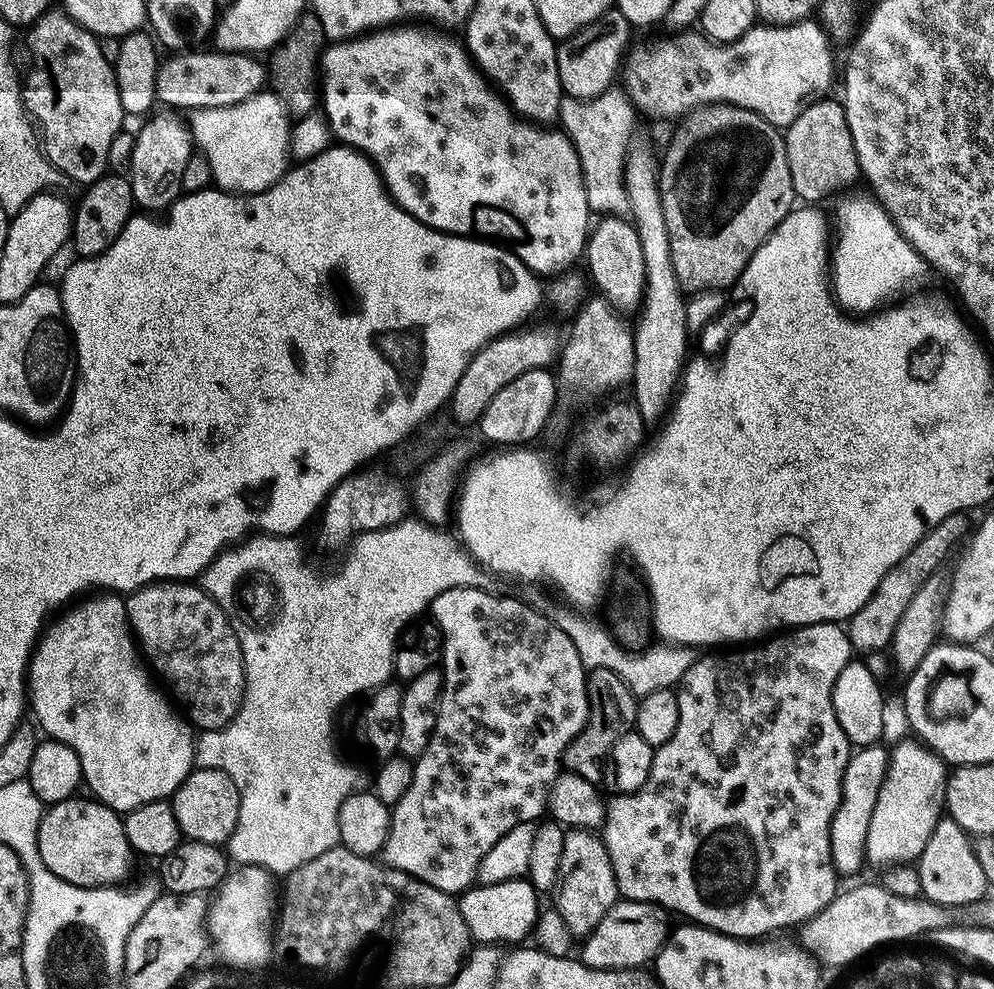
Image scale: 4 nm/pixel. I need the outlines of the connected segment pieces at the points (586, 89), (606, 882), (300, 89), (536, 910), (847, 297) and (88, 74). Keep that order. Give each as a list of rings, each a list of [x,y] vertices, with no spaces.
[[[609,10],[603,12],[601,16],[598,17],[594,22],[590,22],[581,30],[581,32],[576,32],[573,36],[567,36],[566,39],[559,41],[556,45],[556,61],[558,62],[558,78],[560,79],[560,91],[565,96],[572,96],[575,99],[580,100],[588,100],[593,99],[595,96],[602,94],[608,88],[613,87],[614,81],[612,80],[615,78],[617,79],[618,73],[621,71],[622,68],[622,61],[625,59],[626,53],[629,51],[630,43],[628,44],[628,39],[631,38],[632,32],[634,32],[633,25],[629,24],[628,20],[621,14],[615,10]]]
[[[568,830],[565,831],[564,841],[562,842],[562,862],[558,870],[560,883],[554,889],[556,896],[555,911],[562,914],[562,918],[572,931],[573,937],[587,938],[592,931],[597,928],[606,914],[612,909],[618,899],[616,891],[616,879],[612,863],[608,857],[608,851],[604,845],[603,839],[592,830]]]
[[[308,10],[297,20],[296,25],[284,35],[284,39],[271,49],[272,61],[267,61],[266,76],[269,89],[278,95],[288,114],[299,120],[313,113],[318,106],[318,61],[326,47],[322,22],[316,13]]]
[[[527,878],[494,882],[493,885],[477,883],[459,893],[458,903],[462,918],[466,918],[468,933],[480,946],[516,946],[533,935],[536,919],[542,911],[541,893]]]
[[[867,191],[851,192],[844,194],[849,196],[839,197],[836,213],[830,216],[834,225],[834,243],[830,248],[830,291],[845,313],[871,314],[899,301],[905,294],[920,290],[915,288],[923,286],[930,265],[920,257],[917,248],[902,238],[898,226],[875,196]]]
[[[49,10],[27,29],[28,52],[32,61],[28,73],[22,76],[24,106],[32,117],[48,163],[57,173],[69,176],[79,186],[87,186],[102,178],[109,171],[110,144],[125,127],[126,113],[118,99],[118,84],[115,82],[113,64],[102,58],[100,41],[93,32],[86,31],[74,22],[63,10]]]

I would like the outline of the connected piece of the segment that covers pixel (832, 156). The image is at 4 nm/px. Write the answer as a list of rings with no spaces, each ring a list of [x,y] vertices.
[[[839,99],[819,100],[809,103],[783,133],[786,162],[790,162],[790,178],[800,198],[804,198],[807,192],[812,196],[824,196],[827,192],[839,193],[852,186],[847,184],[854,183],[860,176],[858,154],[854,150],[843,103]]]

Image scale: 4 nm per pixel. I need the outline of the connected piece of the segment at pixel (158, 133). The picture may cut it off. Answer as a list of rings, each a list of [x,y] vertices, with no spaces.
[[[162,110],[160,114],[151,115],[144,123],[141,130],[135,135],[135,145],[131,154],[130,169],[128,177],[131,182],[131,194],[133,203],[141,210],[150,214],[158,214],[170,208],[173,201],[177,199],[181,191],[180,180],[186,164],[193,156],[194,145],[189,125],[177,117],[177,113]]]

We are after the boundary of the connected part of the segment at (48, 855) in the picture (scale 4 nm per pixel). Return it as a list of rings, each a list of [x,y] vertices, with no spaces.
[[[73,798],[51,805],[41,815],[36,846],[42,862],[58,878],[83,888],[103,888],[121,883],[134,853],[124,833],[121,813],[95,798]]]

